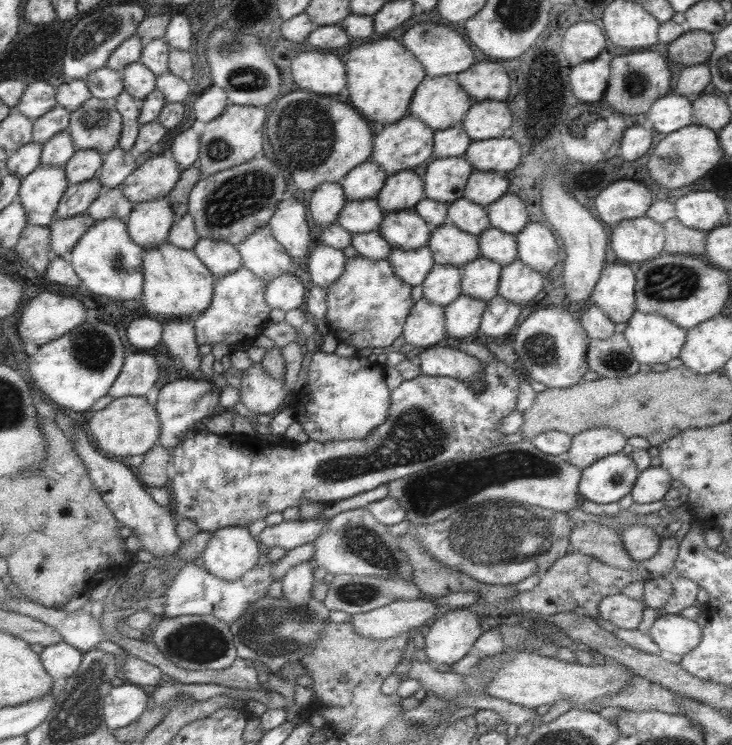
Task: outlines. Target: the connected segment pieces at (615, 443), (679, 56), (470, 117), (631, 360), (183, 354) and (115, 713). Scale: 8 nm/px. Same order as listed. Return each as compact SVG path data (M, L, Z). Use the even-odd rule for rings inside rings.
M613 428L583 430L573 436L565 459L583 470L609 454L621 452L626 439L628 439L626 436Z
M689 30L668 48L668 60L681 67L706 63L715 48L715 34L706 30Z
M495 100L474 101L462 122L465 133L472 140L502 137L510 126L510 108Z
M620 332L604 340L589 338L587 363L589 370L608 378L630 376L637 373L640 366L628 339Z
M174 317L163 324L162 341L167 351L183 364L183 374L190 375L200 370L202 355L195 337L195 327L186 318Z
M124 682L120 686L113 686L104 699L103 719L111 729L127 727L150 706L150 695L141 686Z

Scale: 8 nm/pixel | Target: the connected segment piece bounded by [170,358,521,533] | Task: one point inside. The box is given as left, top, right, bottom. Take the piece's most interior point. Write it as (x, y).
(218, 481)

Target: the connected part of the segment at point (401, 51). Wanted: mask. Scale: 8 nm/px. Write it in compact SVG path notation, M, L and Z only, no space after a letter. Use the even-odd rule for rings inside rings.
M382 38L376 42L365 42L352 48L344 58L347 72L347 89L350 90L350 100L370 123L381 122L387 125L408 114L410 102L420 82L426 78L423 64L410 53L396 38Z

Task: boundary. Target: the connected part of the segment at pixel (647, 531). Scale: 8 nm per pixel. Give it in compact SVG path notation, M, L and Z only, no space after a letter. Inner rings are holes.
M629 523L629 527L622 532L621 536L626 553L636 562L650 560L656 556L662 544L661 536L653 528L638 524Z

